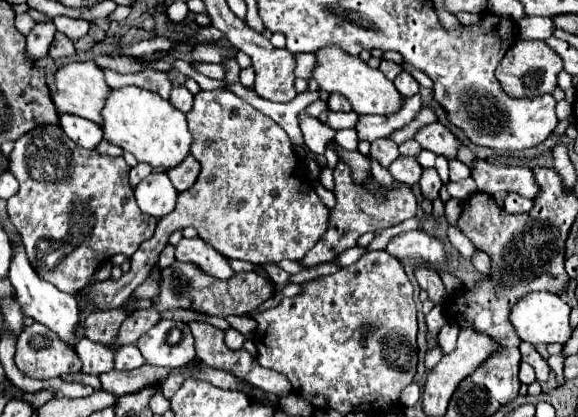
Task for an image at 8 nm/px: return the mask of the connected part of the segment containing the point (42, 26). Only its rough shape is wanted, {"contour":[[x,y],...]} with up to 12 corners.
{"contour":[[53,21],[37,23],[27,35],[25,57],[33,63],[49,53]]}

